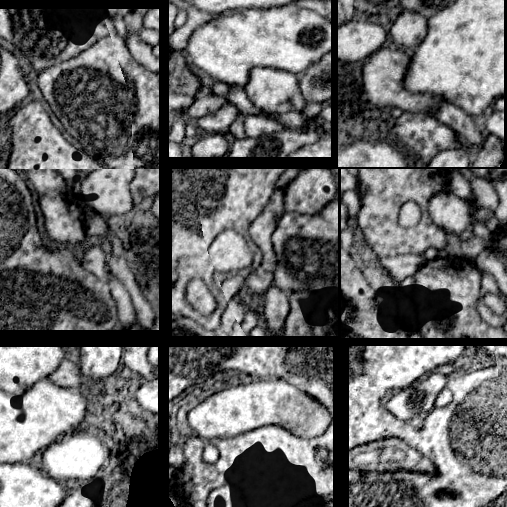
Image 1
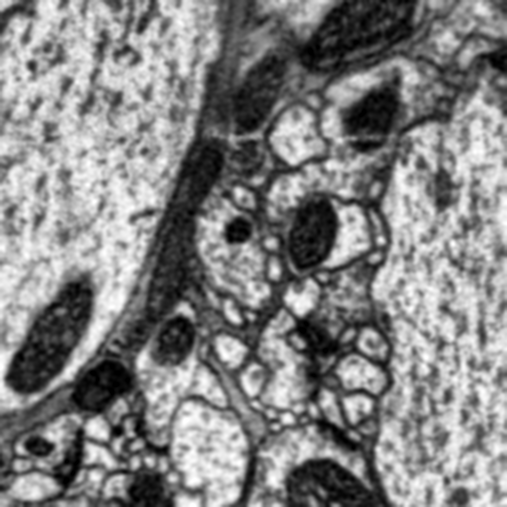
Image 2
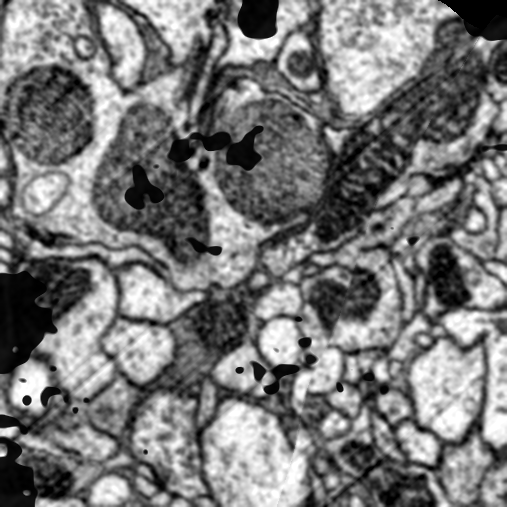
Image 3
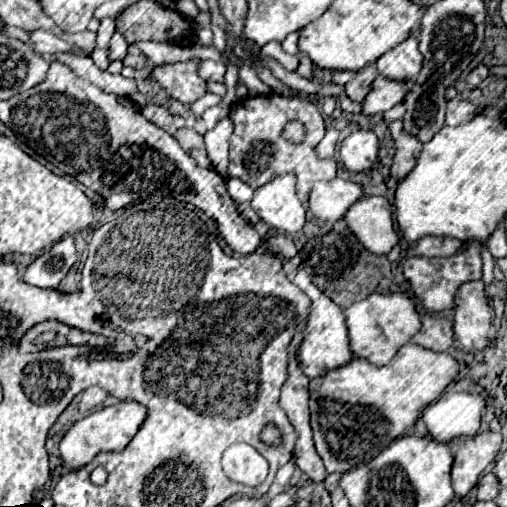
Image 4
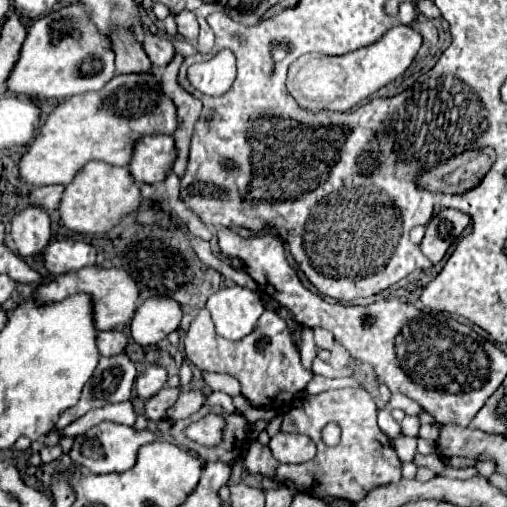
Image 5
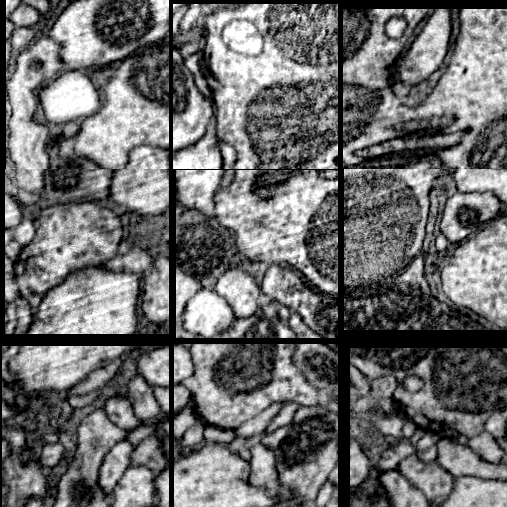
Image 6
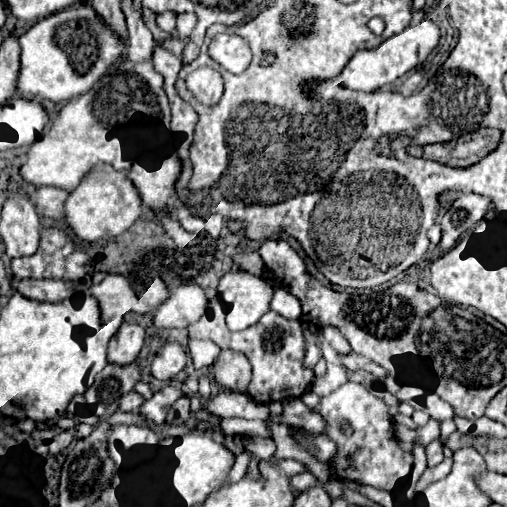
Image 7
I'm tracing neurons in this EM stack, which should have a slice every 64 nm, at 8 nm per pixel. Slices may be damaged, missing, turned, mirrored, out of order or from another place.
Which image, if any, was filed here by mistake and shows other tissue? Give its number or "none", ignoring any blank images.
2

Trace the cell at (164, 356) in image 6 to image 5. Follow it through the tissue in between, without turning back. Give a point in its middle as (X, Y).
(154, 379)

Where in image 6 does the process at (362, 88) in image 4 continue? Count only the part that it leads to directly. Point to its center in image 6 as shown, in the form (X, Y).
(150, 452)

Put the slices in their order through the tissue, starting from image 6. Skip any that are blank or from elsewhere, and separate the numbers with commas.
6, 3, 4, 7, 1, 5

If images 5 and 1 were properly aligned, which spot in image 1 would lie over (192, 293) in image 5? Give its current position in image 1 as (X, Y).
(142, 218)

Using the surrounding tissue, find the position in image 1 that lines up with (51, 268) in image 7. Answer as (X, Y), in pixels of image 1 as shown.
(429, 131)

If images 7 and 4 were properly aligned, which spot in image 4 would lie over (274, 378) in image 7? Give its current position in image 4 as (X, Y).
(256, 119)

